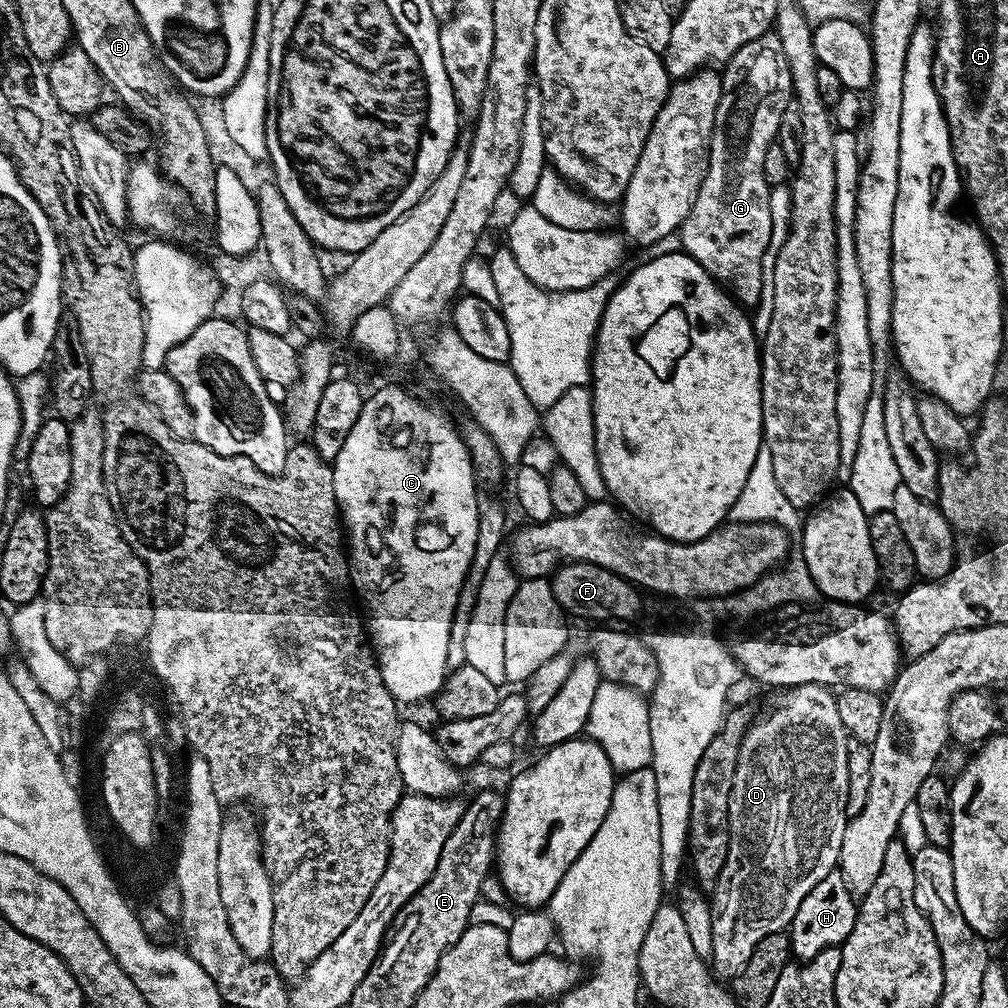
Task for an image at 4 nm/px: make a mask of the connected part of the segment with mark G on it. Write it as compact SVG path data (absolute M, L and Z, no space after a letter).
M769 30L754 42L746 42L742 50L732 55L722 72L720 99L716 101L716 117L712 137L708 143L708 169L700 179L700 189L692 209L678 229L682 249L692 256L723 286L745 309L755 309L763 290L762 258L770 242L772 223L764 163L766 150L777 143L784 111L793 99L790 66L782 54L782 42L775 30Z

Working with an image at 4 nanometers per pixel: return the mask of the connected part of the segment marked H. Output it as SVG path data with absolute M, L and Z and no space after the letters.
M834 870L829 876L822 878L822 882L818 882L818 886L814 886L814 890L810 890L810 894L806 894L806 898L802 898L802 906L798 906L798 910L792 919L790 935L793 957L800 962L812 960L822 950L843 945L844 939L850 934L850 930L854 930L857 911L857 897L853 896L851 888L844 881L844 877L840 875L839 871Z

